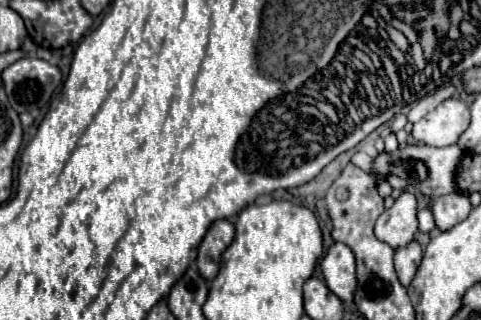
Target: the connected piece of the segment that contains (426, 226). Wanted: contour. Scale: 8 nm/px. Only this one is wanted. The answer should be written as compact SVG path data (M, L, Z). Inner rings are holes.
M421 209L417 213L417 221L419 221L419 231L423 231L423 233L431 233L433 229L437 229L431 209Z

